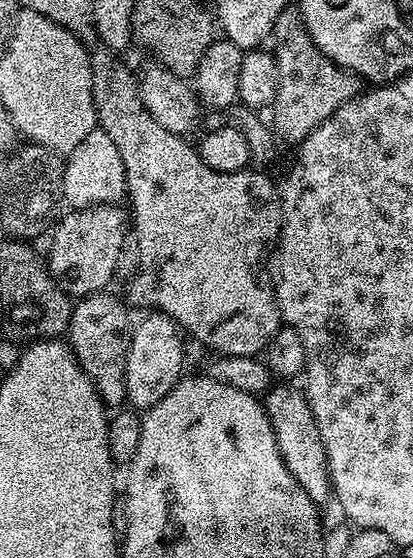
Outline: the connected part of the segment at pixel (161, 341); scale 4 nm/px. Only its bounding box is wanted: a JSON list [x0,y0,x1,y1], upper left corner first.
[125,314,185,409]

